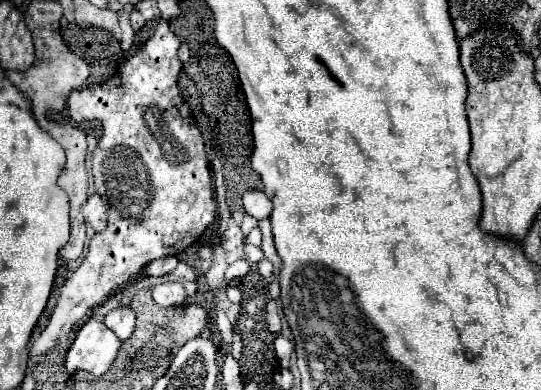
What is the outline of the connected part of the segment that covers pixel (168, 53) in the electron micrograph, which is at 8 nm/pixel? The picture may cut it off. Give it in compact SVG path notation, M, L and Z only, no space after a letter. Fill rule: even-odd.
M162 19L144 47L130 55L112 77L86 89L72 91L68 97L68 115L74 121L98 121L102 125L102 135L92 155L92 173L96 193L100 193L108 205L108 227L92 237L86 259L64 283L50 321L36 343L30 347L28 357L38 357L50 347L54 349L60 339L66 339L70 331L76 329L76 317L86 317L94 305L100 305L106 295L116 291L122 283L128 283L148 263L184 251L216 219L216 201L210 183L212 177L204 139L192 119L190 107L178 89L178 75L182 69L178 47L180 39L170 31L168 21Z

